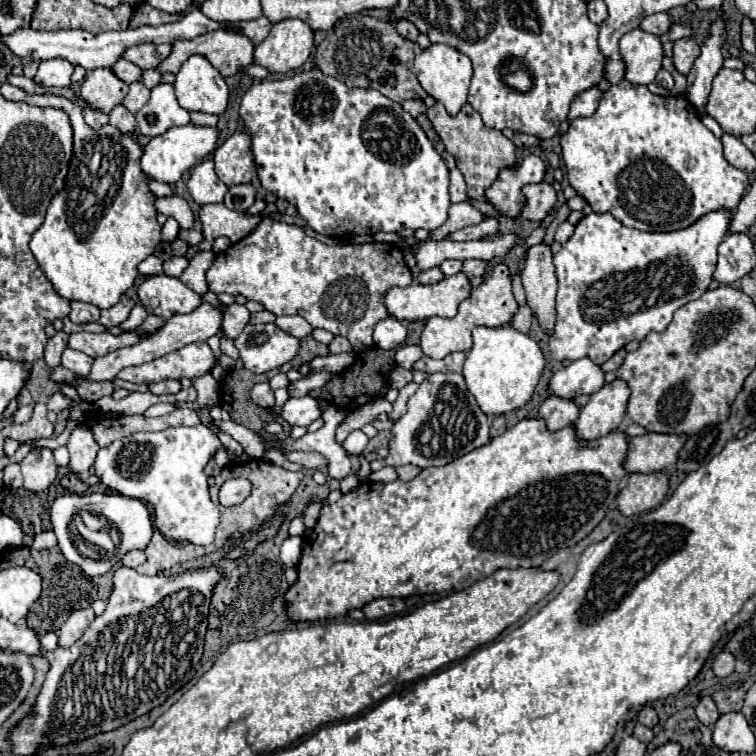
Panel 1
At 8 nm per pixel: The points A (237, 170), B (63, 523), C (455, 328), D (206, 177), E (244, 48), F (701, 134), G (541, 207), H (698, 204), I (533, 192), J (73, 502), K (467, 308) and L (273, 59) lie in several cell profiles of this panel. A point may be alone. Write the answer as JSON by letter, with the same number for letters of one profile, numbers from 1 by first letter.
{"A":1,"B":2,"C":3,"D":4,"E":5,"F":6,"G":7,"H":6,"I":7,"J":2,"K":3,"L":8}

